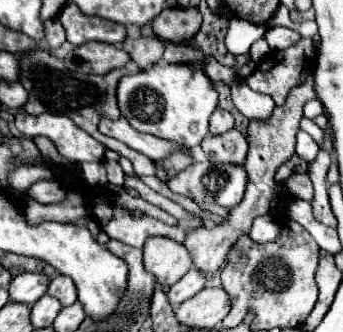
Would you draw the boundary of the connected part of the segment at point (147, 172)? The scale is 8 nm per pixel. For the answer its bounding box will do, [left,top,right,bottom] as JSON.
[21,50,155,177]

